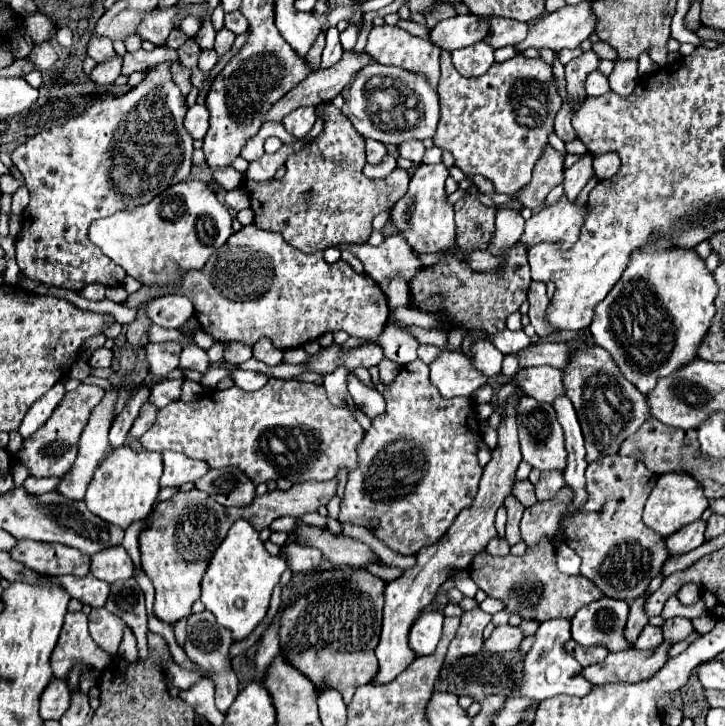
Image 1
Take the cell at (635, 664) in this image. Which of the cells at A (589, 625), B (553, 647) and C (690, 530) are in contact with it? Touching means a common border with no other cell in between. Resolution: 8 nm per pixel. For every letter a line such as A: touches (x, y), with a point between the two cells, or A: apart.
A: touches (620, 650)
B: touches (587, 678)
C: apart

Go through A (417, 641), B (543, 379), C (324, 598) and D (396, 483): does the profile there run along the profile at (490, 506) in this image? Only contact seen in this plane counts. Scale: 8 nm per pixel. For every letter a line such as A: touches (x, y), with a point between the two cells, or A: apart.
A: touches (409, 633)
B: touches (521, 390)
C: touches (380, 634)
D: touches (438, 540)

